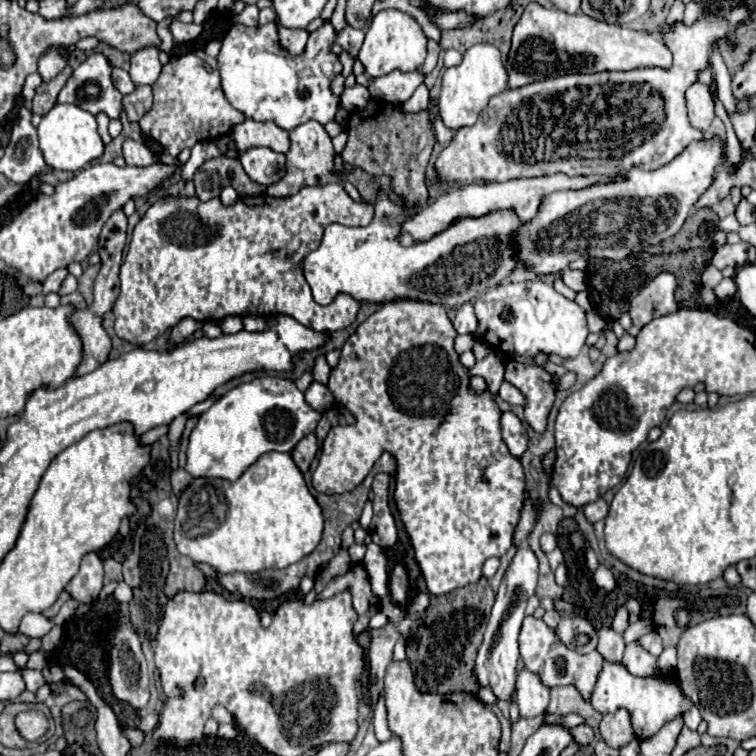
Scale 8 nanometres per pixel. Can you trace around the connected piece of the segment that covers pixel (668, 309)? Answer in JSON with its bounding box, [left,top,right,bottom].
[630,271,678,331]

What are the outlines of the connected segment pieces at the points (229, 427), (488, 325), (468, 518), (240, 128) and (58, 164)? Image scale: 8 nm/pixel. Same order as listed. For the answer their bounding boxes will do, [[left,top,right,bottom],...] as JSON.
[[184,377,320,481],[474,279,588,359],[312,299,526,597],[232,119,290,153],[38,105,104,171]]

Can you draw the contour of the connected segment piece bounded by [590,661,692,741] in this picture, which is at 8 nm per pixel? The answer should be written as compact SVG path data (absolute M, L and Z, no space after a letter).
M604 661L604 667L598 675L596 687L592 691L590 703L596 711L616 711L618 707L624 707L632 715L634 733L640 741L656 735L668 721L672 721L676 715L682 715L686 709L692 707L692 703L682 695L680 687L676 685L676 679L660 679L660 677L634 677L628 673L628 669L620 663L608 663Z

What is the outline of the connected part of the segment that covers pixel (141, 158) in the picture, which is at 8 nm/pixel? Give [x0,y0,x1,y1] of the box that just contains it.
[124,139,156,167]

